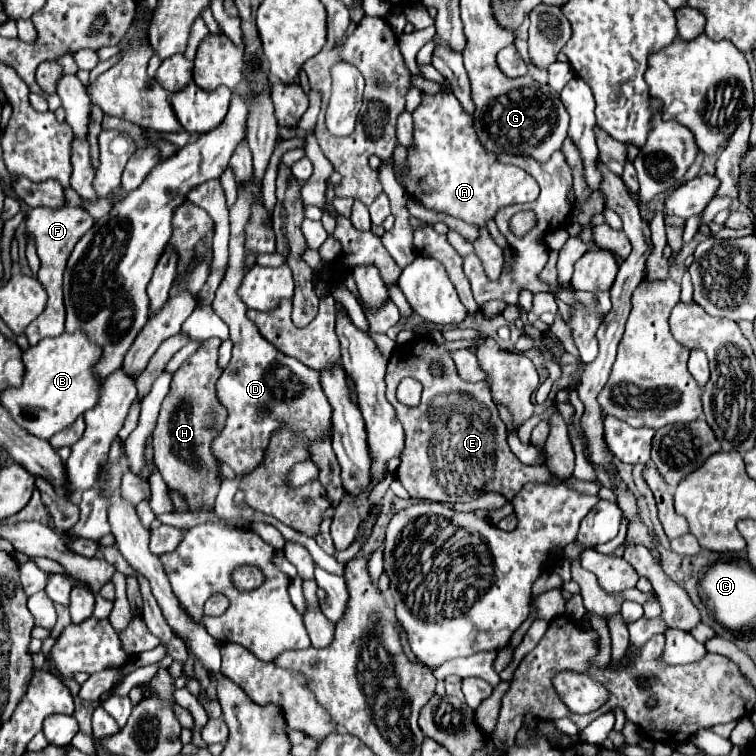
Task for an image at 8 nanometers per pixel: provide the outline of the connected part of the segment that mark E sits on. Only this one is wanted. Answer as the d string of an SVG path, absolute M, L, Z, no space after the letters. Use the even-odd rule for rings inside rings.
M416 339L396 347L388 361L386 399L396 409L398 421L406 431L406 445L396 477L410 497L458 503L472 501L484 495L484 491L498 491L506 497L506 501L512 501L528 483L558 483L546 465L524 465L510 451L506 425L492 403L488 383L466 383L458 377L448 351L472 345L474 343L470 341L436 345L426 339ZM434 361L442 367L440 377L430 371ZM404 377L414 377L424 385L418 407L406 407L396 401L396 387Z

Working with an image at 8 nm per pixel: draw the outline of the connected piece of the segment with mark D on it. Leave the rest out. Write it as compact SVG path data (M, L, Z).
M238 187L238 201L230 209L230 267L212 301L212 309L230 327L230 339L234 341L232 359L216 383L218 399L228 409L228 419L224 431L212 441L212 451L222 463L230 465L236 475L248 475L262 465L272 435L278 429L288 427L308 451L308 457L294 463L290 471L292 487L298 489L320 475L320 467L314 463L310 451L316 439L332 437L332 405L324 395L320 373L298 363L294 357L276 351L270 341L262 339L256 325L246 317L248 307L238 299L236 291L244 277L244 223L248 221L254 191L258 191L258 187Z

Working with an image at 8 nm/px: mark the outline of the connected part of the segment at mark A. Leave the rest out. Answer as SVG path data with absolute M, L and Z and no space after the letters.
M440 83L436 95L424 93L412 119L414 141L408 147L404 171L396 181L422 207L442 211L474 227L486 227L502 207L530 203L538 197L538 183L532 175L520 167L500 163L498 155L480 143L474 117L464 111L448 83Z

